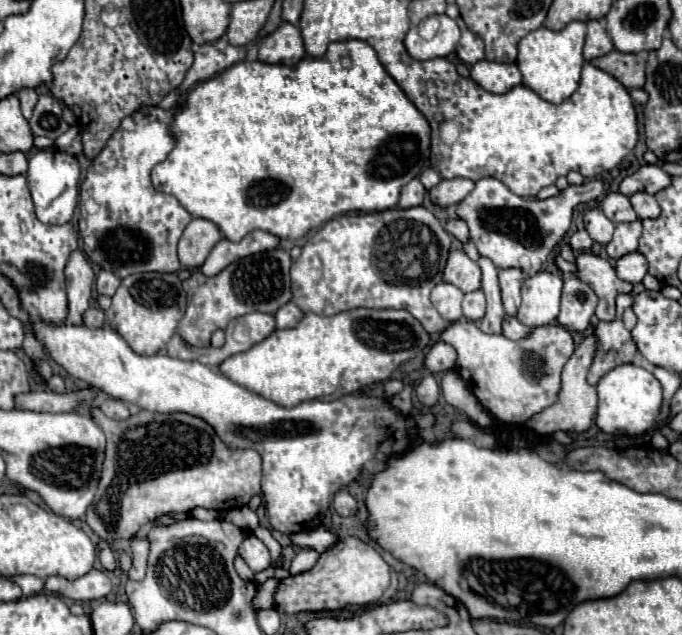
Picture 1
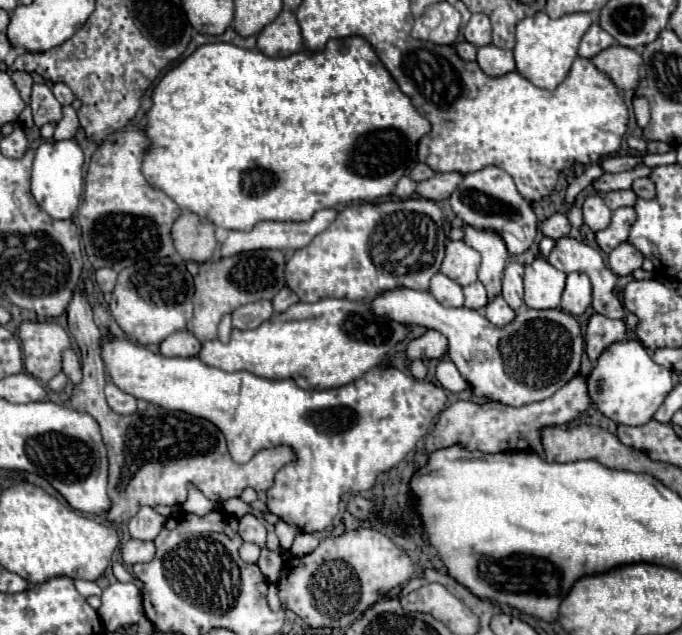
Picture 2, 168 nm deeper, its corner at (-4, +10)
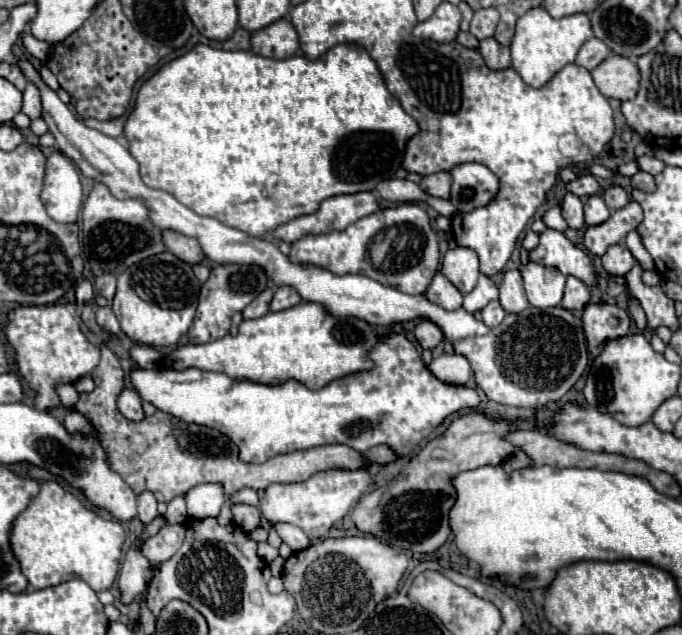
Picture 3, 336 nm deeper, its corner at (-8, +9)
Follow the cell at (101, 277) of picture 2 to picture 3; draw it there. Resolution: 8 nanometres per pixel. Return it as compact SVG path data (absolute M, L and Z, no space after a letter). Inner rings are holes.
M104 273L104 275L96 277L94 287L100 291L100 295L104 295L108 301L112 301L112 297L116 293L116 277L112 273Z

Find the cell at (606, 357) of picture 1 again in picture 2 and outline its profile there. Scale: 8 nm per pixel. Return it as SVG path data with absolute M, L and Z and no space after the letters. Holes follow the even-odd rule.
M592 314L586 326L586 354L592 362L598 360L600 352L618 340L626 340L626 324L622 320L610 320L602 314Z

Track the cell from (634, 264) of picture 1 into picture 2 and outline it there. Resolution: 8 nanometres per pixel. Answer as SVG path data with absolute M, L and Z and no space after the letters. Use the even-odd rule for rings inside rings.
M624 242L610 252L608 266L616 276L628 276L636 268L642 266L642 260L644 260L644 256L640 256L640 252L636 252L636 248L632 248L632 244Z

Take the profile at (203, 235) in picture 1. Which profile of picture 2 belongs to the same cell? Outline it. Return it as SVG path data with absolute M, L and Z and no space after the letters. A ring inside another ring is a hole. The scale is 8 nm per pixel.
M184 212L172 224L172 240L176 252L184 260L192 262L208 262L214 258L214 250L218 246L214 226L202 222L196 214Z

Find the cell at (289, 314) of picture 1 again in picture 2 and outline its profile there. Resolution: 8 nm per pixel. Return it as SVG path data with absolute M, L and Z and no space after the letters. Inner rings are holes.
M284 286L274 298L272 298L272 306L274 306L274 312L284 312L286 308L290 308L292 304L298 302L298 296L288 288Z

